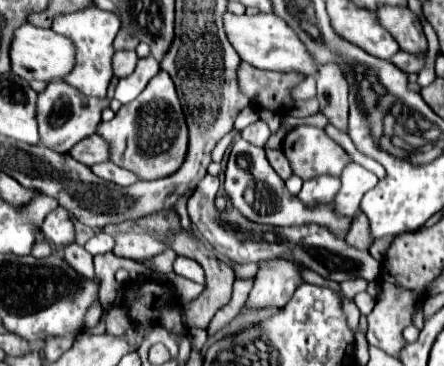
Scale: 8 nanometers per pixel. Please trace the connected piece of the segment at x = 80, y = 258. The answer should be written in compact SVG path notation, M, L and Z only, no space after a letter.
M70 244L64 250L64 260L74 266L74 270L78 270L78 274L82 274L84 278L94 278L94 264L92 264L92 254L86 252L82 246L78 244Z

